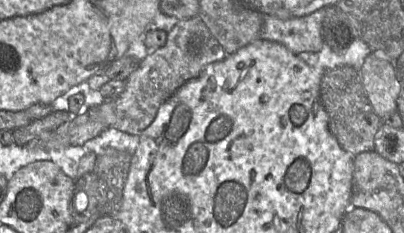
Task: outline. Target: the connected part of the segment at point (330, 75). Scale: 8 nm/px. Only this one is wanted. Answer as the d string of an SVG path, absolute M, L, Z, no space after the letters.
M347 65L322 69L320 97L328 114L328 128L342 149L353 156L373 151L375 135L382 125L382 119L375 114L366 96L361 70Z

